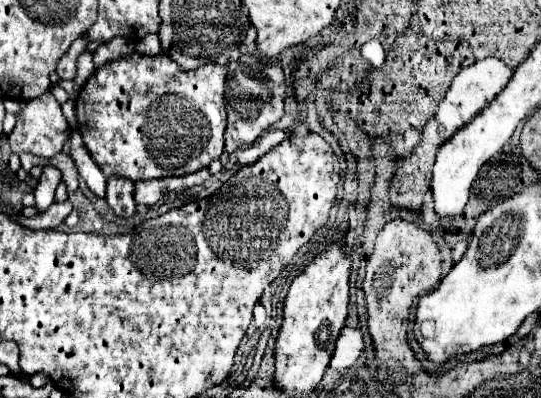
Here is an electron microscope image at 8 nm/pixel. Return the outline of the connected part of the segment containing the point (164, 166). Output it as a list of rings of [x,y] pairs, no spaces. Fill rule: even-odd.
[[[131,54],[125,56],[123,60],[113,60],[111,64],[105,64],[103,68],[95,70],[93,76],[87,80],[87,84],[83,86],[83,90],[79,92],[77,100],[75,100],[75,112],[77,112],[77,126],[79,126],[79,134],[91,154],[91,158],[95,160],[95,164],[101,168],[101,172],[109,178],[109,176],[121,176],[121,178],[129,178],[133,182],[137,180],[153,180],[153,178],[165,178],[165,176],[185,176],[185,174],[193,174],[201,168],[207,168],[213,160],[217,160],[223,154],[223,132],[227,126],[227,110],[225,110],[225,76],[227,76],[227,66],[221,64],[205,64],[197,70],[181,70],[177,66],[175,60],[171,60],[167,54],[161,56],[141,56],[141,54]]]

